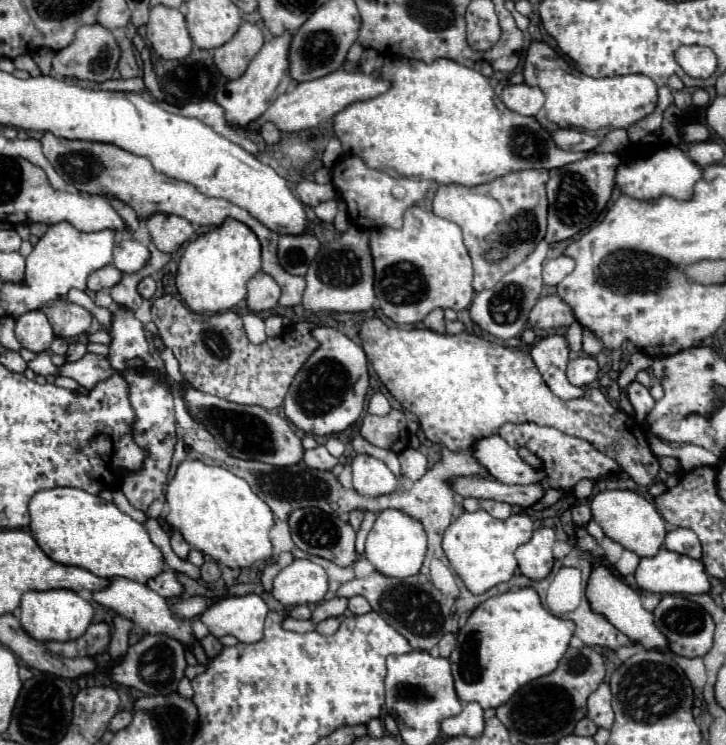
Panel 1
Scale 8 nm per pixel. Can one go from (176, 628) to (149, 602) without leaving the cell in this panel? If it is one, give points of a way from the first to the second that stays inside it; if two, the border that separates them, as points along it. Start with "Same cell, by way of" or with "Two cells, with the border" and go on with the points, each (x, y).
Same cell, by way of (160, 614)

